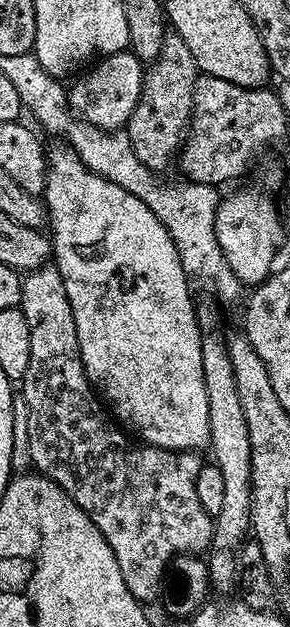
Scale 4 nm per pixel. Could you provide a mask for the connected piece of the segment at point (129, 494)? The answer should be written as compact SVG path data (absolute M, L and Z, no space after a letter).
M53 265L38 267L35 271L25 272L22 281L22 312L24 317L28 317L28 325L32 333L32 357L28 357L28 373L24 373L20 384L20 395L26 399L28 421L24 428L24 447L28 452L33 470L47 475L64 493L68 493L88 513L88 517L104 533L104 541L112 545L112 553L116 553L116 561L120 565L120 573L124 576L124 585L128 585L128 593L136 597L141 604L150 603L157 600L162 594L162 574L167 574L168 564L175 555L197 555L205 552L209 548L214 536L214 521L210 514L200 505L200 497L196 497L196 477L204 465L201 454L192 451L169 451L163 447L152 447L143 445L135 441L115 420L111 412L104 406L103 400L96 394L92 386L89 374L84 369L80 349L78 348L78 338L76 337L76 321L72 317L72 305L68 305L68 293L64 293L64 281L60 277L58 268Z

